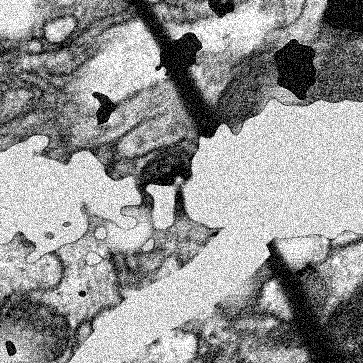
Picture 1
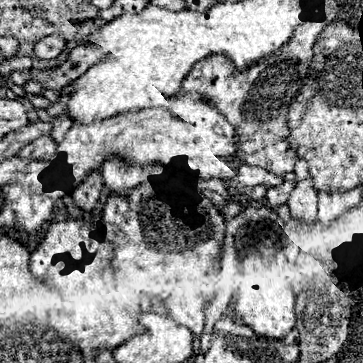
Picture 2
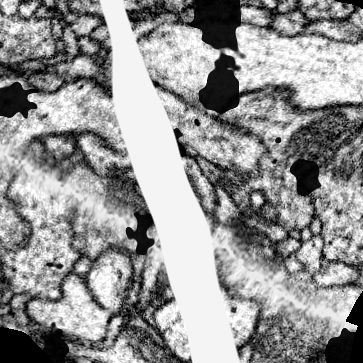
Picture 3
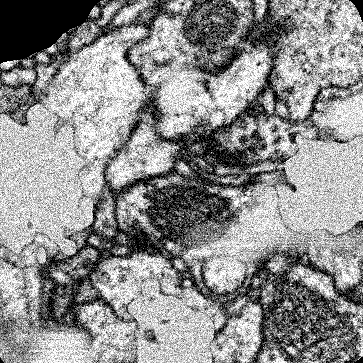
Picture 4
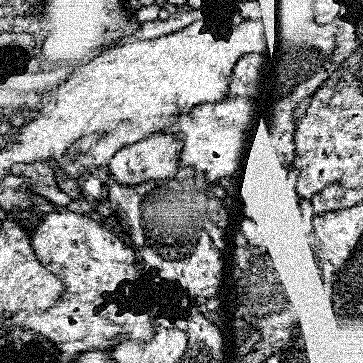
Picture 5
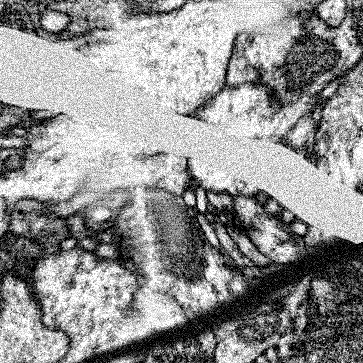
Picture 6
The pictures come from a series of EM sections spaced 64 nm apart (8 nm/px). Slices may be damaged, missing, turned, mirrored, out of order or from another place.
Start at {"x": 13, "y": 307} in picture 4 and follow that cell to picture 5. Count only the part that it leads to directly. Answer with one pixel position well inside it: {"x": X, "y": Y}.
{"x": 137, "y": 86}

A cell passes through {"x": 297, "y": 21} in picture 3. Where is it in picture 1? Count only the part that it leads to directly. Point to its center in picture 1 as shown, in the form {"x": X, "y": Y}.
{"x": 194, "y": 9}

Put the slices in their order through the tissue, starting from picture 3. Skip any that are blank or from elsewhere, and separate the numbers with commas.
3, 2, 1, 5, 6, 4

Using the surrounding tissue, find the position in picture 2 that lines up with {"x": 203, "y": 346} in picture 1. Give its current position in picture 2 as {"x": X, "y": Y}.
{"x": 195, "y": 341}

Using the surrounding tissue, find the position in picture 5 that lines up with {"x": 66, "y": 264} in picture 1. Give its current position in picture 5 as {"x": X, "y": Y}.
{"x": 72, "y": 290}

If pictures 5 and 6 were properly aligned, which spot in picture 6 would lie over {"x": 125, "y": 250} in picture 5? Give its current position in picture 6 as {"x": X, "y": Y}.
{"x": 121, "y": 275}

